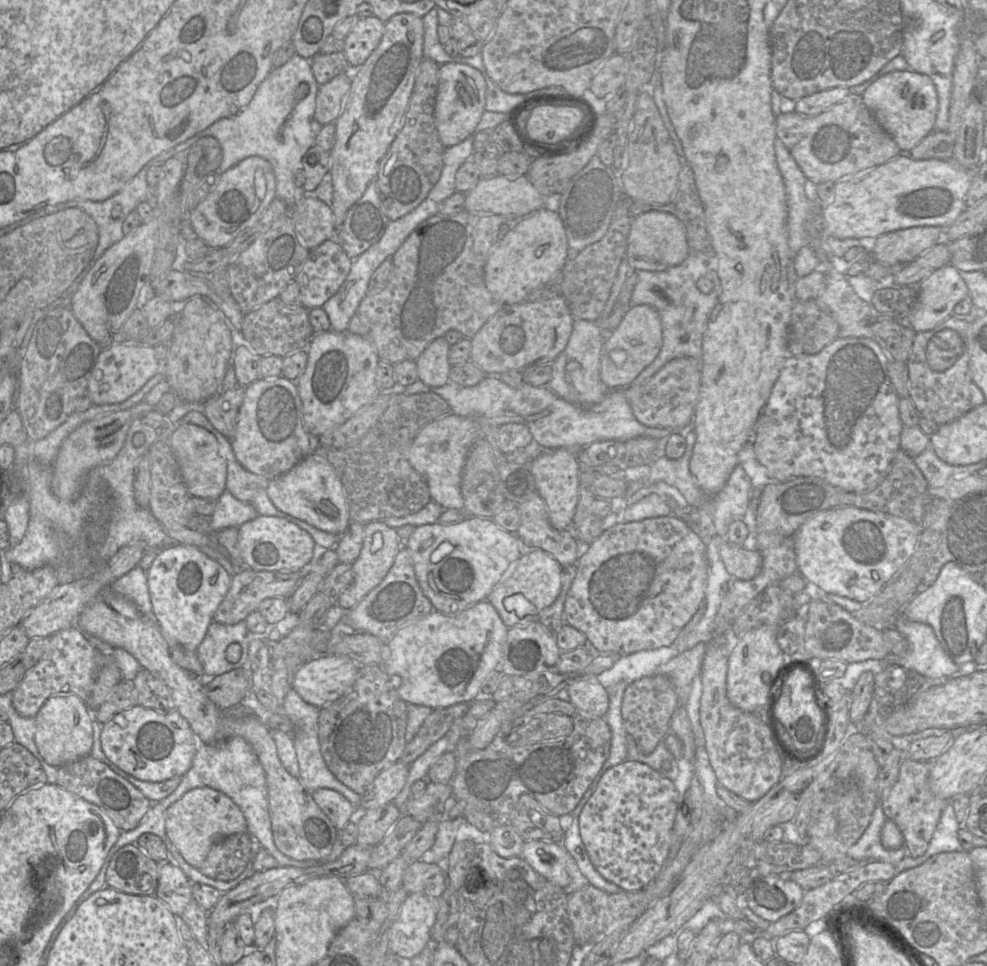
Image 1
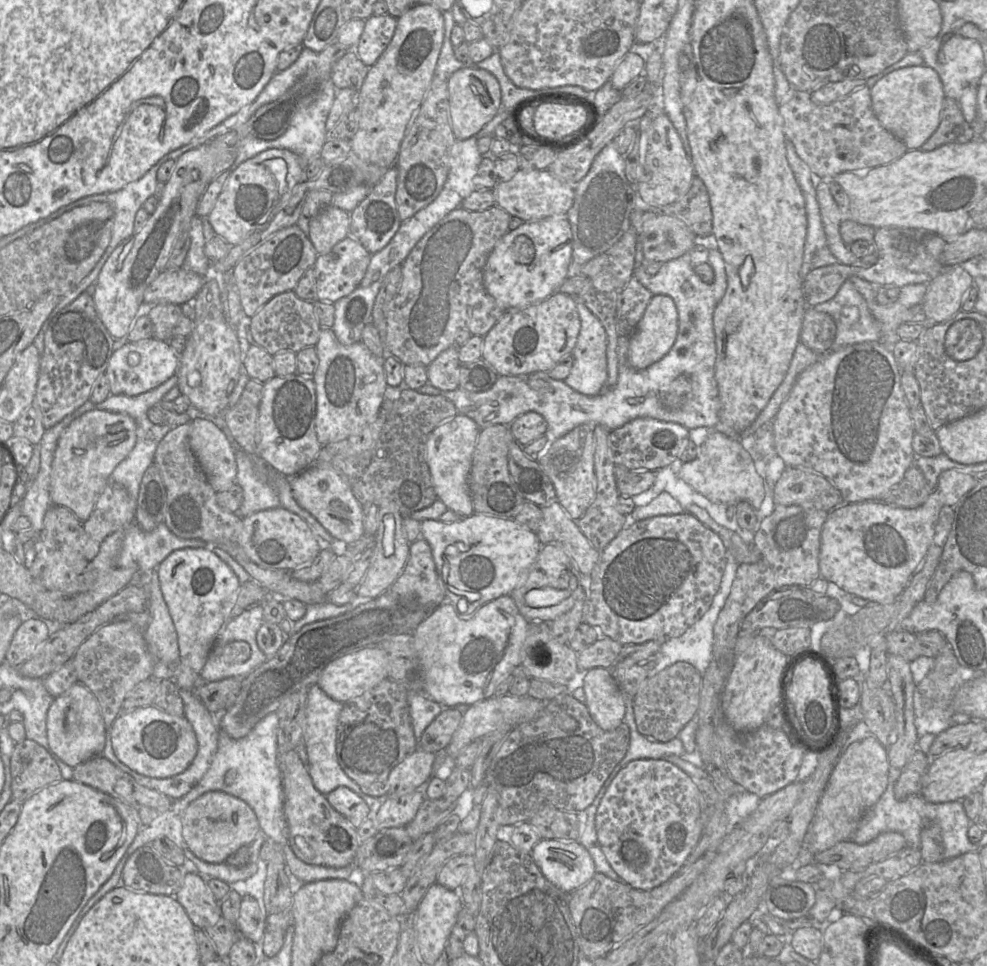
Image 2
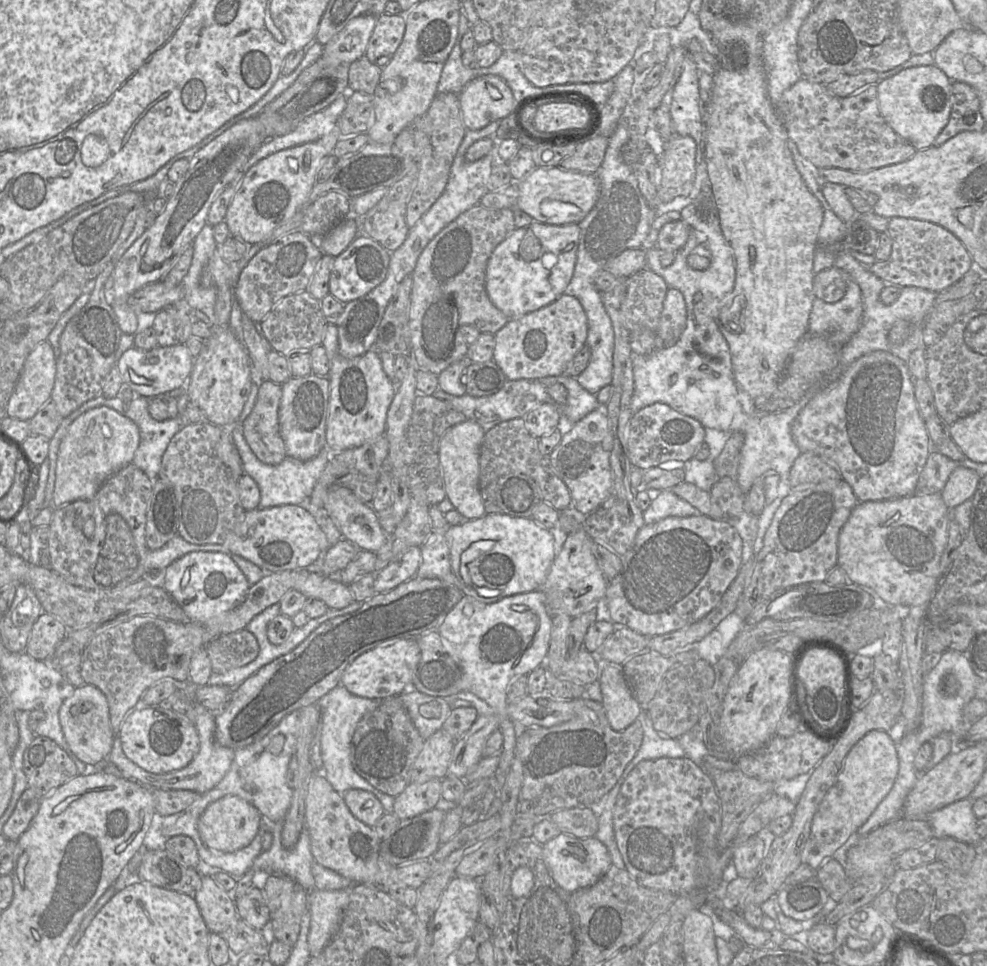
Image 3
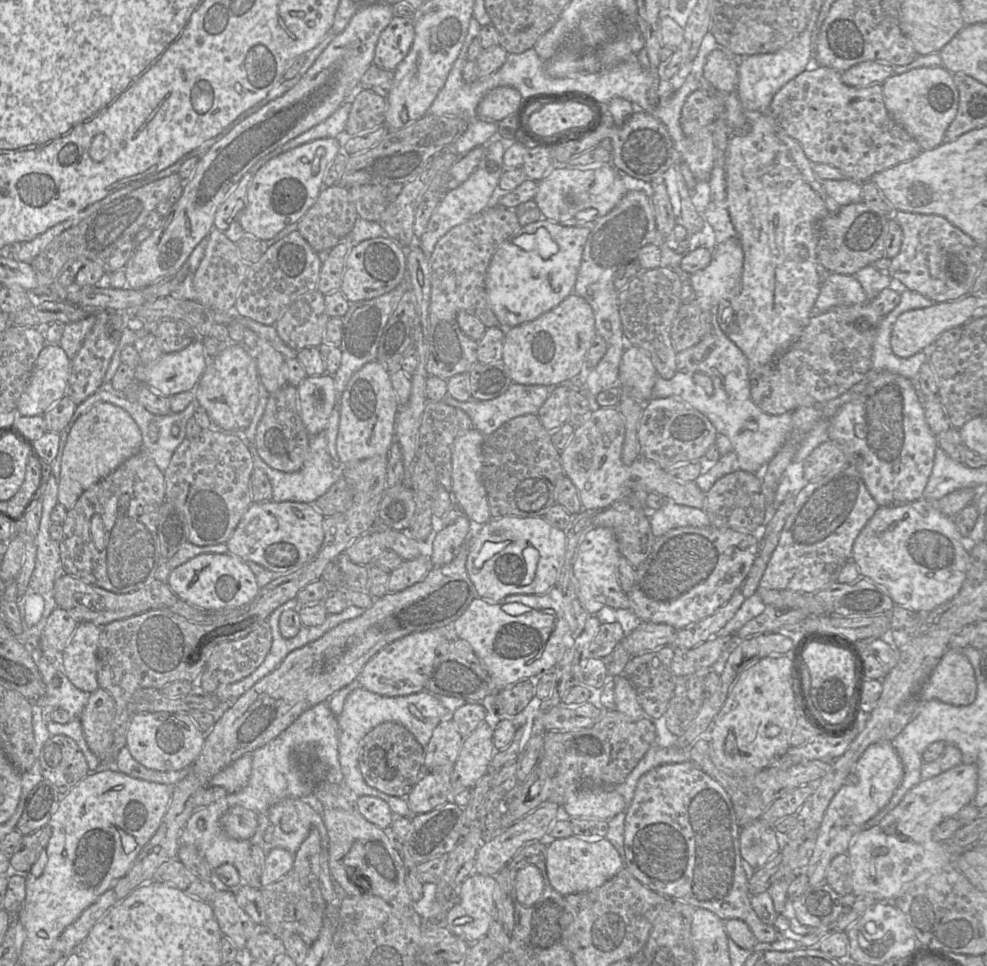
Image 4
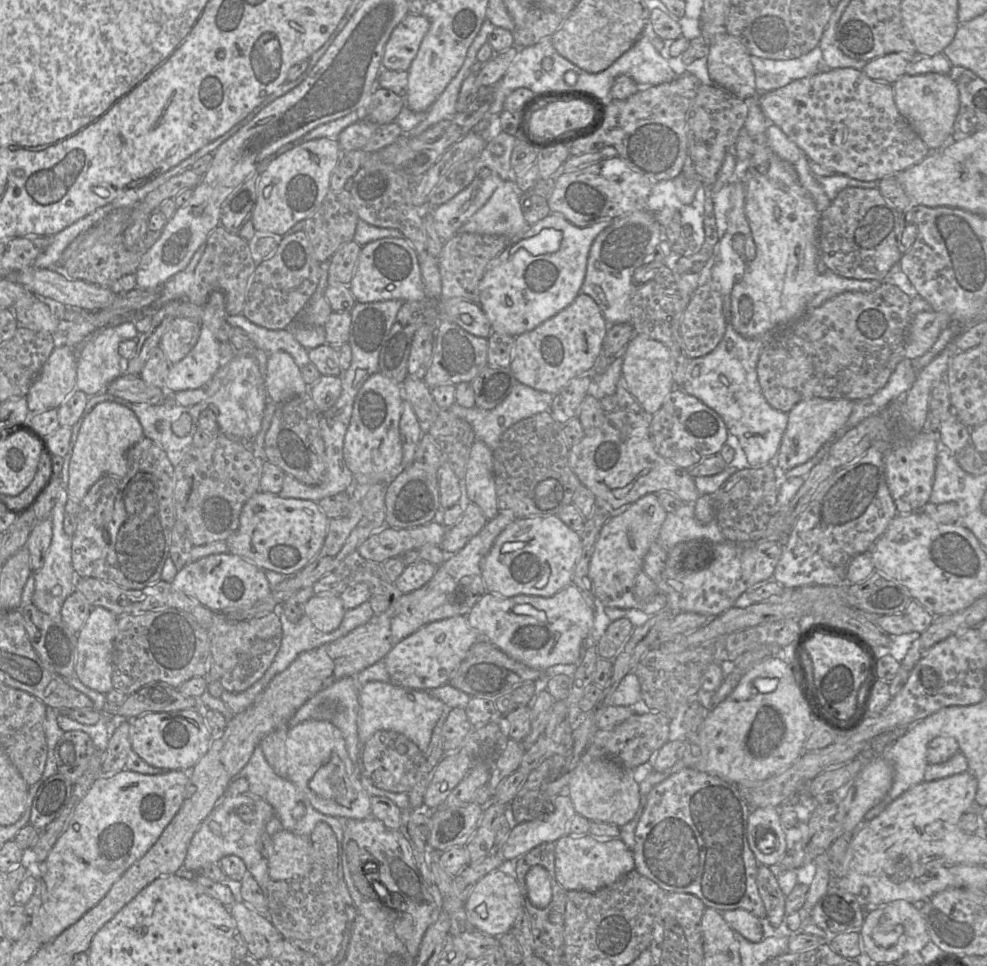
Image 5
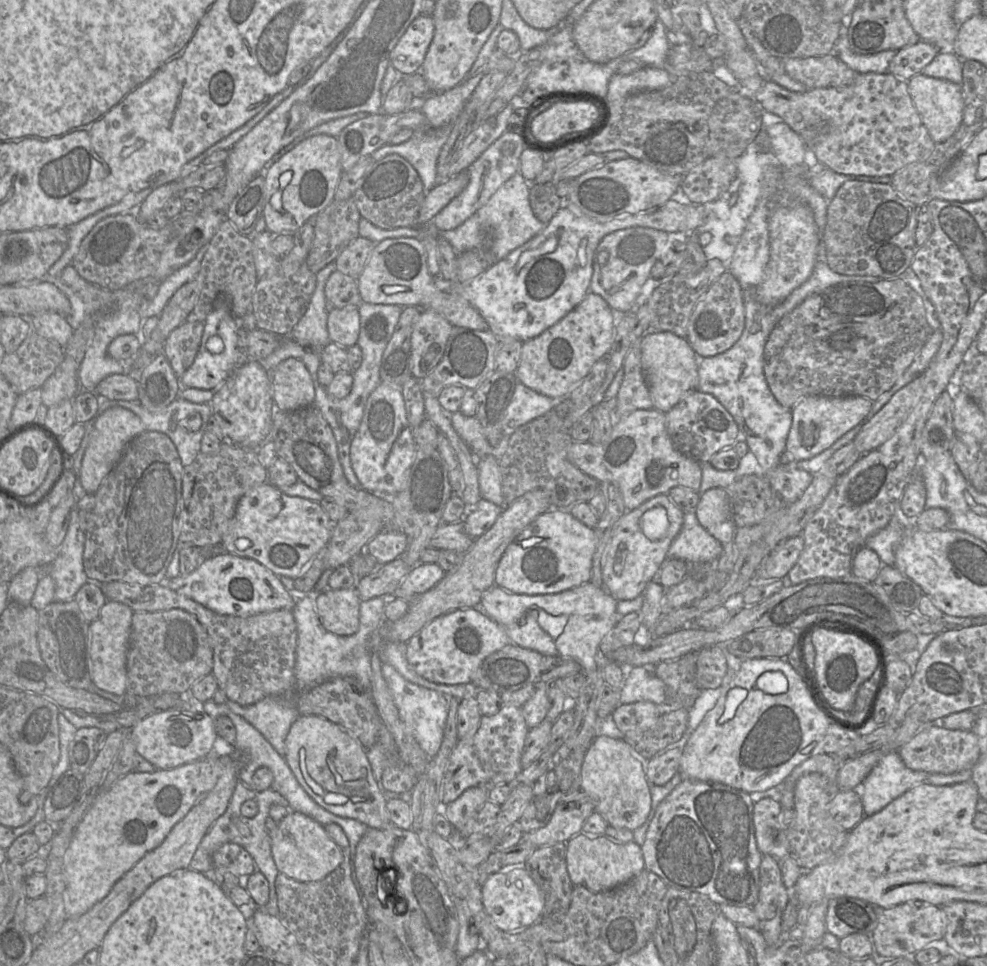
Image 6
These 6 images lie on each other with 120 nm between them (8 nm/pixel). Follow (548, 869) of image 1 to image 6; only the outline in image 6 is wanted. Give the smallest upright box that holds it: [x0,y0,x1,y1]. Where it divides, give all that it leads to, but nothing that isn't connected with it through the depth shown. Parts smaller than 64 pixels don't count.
[566,833,645,892]

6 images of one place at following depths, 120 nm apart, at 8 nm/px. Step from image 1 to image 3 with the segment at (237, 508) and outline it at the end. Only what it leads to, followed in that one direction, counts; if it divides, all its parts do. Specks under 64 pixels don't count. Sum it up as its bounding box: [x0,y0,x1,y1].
[230,370,332,508]

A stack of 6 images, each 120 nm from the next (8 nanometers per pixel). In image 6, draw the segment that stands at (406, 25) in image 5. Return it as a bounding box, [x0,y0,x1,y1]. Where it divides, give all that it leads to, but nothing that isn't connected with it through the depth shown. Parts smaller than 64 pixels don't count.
[390,15,434,76]

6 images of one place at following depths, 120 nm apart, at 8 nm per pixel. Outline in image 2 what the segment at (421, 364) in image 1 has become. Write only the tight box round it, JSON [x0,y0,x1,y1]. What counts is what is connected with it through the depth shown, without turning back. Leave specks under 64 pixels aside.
[427,345,459,391]

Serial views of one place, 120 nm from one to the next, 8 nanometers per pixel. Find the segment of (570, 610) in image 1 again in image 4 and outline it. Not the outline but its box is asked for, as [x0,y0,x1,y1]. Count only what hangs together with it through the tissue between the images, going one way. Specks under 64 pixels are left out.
[627,527,759,629]

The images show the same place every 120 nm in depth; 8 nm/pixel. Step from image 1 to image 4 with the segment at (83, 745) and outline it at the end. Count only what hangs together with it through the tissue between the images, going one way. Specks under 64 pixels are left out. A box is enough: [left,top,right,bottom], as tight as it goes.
[80,687,115,760]

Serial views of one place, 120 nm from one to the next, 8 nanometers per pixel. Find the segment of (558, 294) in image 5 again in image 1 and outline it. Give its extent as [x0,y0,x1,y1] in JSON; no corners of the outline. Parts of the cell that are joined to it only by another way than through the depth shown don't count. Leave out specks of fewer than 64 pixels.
[484,206,568,305]

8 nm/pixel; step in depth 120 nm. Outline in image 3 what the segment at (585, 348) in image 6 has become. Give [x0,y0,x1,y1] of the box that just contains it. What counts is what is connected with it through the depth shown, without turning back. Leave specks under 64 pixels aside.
[493,293,588,380]

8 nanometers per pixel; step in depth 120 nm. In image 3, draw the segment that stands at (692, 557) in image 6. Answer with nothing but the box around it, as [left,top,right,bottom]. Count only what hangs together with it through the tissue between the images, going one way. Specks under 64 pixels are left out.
[643,489,699,524]

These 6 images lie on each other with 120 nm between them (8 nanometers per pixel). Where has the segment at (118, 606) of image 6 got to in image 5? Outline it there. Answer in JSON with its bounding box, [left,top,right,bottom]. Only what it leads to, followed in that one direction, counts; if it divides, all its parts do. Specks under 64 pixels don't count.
[75,607,118,694]

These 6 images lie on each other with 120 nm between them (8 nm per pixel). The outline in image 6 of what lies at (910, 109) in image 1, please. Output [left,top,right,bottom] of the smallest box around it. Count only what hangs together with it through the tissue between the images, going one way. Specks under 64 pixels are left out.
[907,74,964,143]

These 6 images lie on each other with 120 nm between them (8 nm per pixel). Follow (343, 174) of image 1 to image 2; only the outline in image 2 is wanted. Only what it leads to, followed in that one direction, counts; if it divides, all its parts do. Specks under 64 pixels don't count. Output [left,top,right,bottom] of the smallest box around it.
[350,5,444,167]

